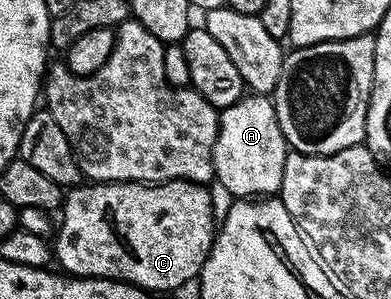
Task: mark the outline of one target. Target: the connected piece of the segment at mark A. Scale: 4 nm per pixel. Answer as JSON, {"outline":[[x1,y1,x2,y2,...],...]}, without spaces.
{"outline":[[246,94,242,99,237,100,232,106,221,109,218,118,218,137,216,138,216,146,214,147,214,174,217,183,222,183,222,188,226,192,231,192,231,197,234,198,262,198,265,196,272,196,281,191,282,179,284,178,284,162,286,161,286,154,288,145,284,134,280,130,280,122,276,118,276,110,274,109,274,101,266,94]]}

